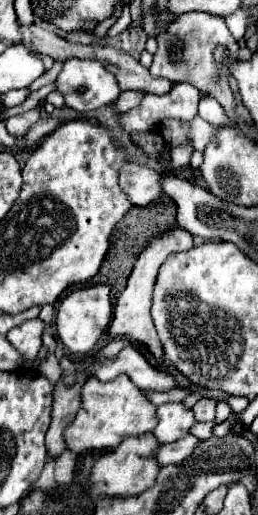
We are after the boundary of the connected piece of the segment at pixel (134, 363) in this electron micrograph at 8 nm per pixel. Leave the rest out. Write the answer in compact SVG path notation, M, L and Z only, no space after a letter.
M134 346L124 348L116 358L96 364L92 370L94 370L92 374L102 382L112 380L120 374L126 374L140 390L146 390L146 392L166 392L178 386L170 372L164 372L152 366L144 358L144 354Z

